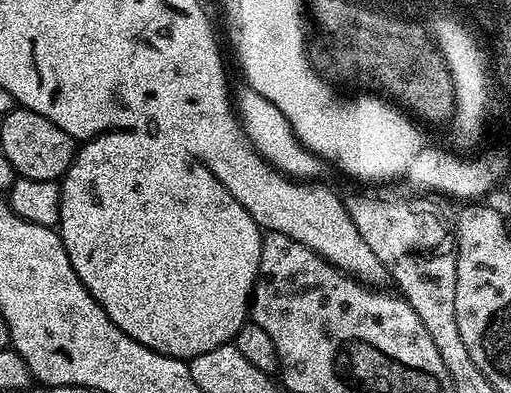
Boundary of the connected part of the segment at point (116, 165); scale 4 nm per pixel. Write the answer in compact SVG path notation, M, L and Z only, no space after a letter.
M118 130L115 132L103 132L82 143L78 147L71 166L65 171L61 185L61 223L59 235L63 246L67 250L67 258L71 258L71 266L75 274L87 286L87 290L103 306L107 318L115 322L123 334L135 338L143 346L155 350L164 356L174 356L176 360L186 362L199 354L207 354L207 350L215 350L219 346L230 343L236 337L237 332L247 323L247 317L251 312L251 297L253 284L257 281L259 270L259 254L263 239L262 229L257 223L227 194L223 182L211 174L198 160L181 151L176 146L171 146L170 141L164 135L154 134L149 130Z

